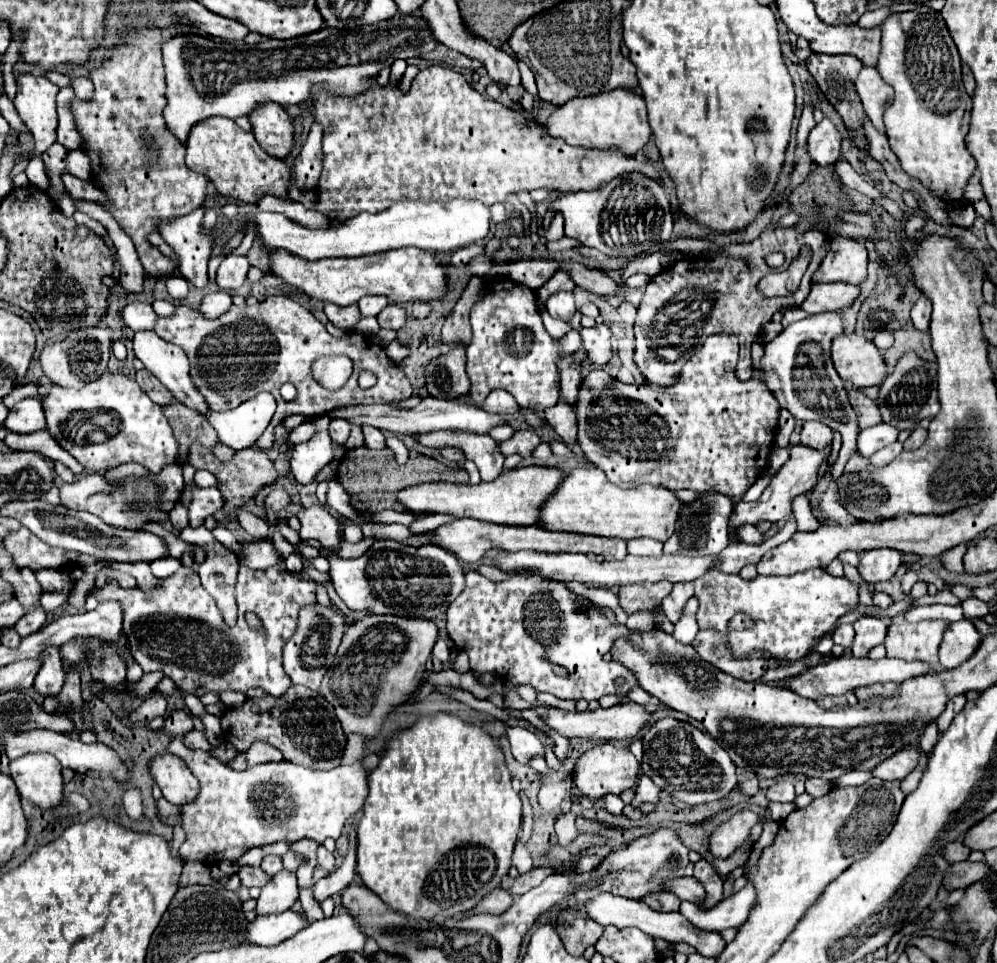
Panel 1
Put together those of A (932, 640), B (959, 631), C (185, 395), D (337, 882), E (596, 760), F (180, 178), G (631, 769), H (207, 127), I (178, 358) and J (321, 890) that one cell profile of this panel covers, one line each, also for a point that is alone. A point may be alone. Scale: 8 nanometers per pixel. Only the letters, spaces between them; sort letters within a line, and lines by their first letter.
A
B
C I
D J
E G
F
H

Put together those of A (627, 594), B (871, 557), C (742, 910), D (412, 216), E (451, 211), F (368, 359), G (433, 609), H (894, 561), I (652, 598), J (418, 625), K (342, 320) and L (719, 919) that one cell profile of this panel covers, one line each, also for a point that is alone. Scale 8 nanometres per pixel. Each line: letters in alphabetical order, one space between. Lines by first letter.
A I
B H
C L
D E
F
G
J
K

